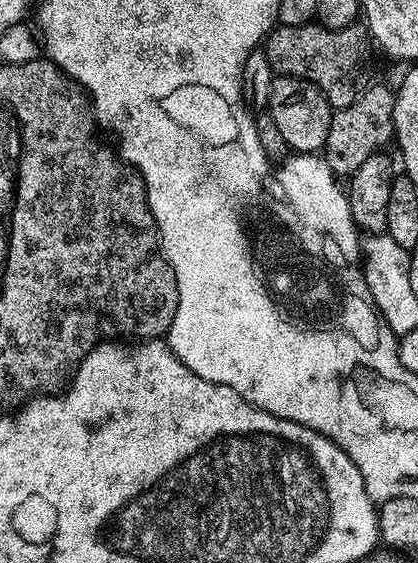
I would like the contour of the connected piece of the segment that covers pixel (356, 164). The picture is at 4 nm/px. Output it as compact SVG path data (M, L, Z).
M372 83L350 107L333 112L322 156L337 178L351 178L352 174L362 167L362 163L384 151L387 145L393 144L396 132L394 127L395 102L396 95L391 88L388 90L384 85Z

